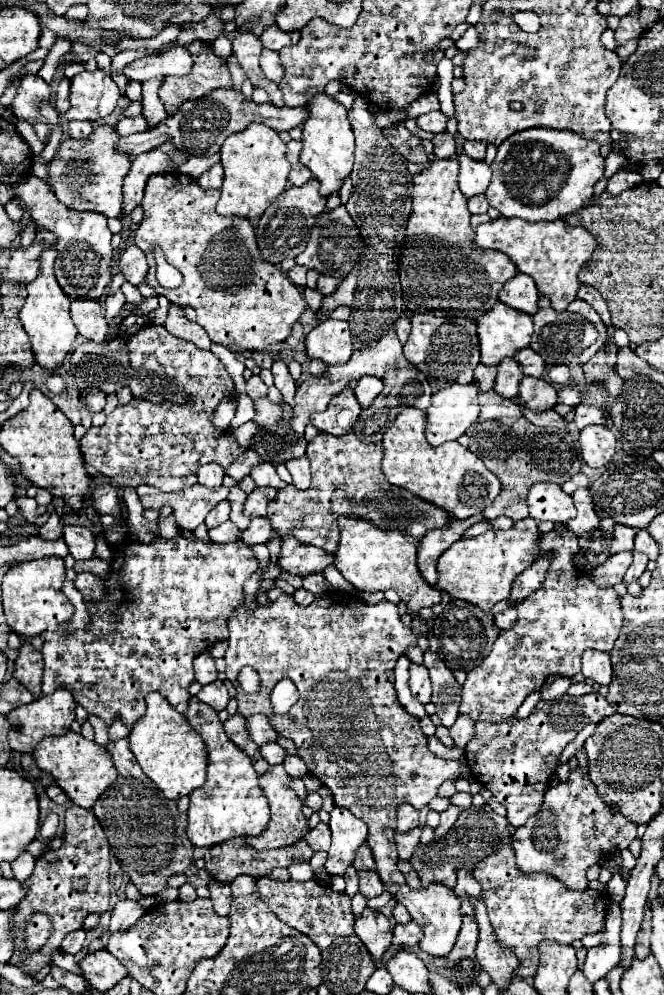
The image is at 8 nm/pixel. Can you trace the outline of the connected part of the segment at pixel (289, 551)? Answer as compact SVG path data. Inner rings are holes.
M282 537L280 541L280 561L278 567L290 575L322 573L324 567L334 563L334 555L316 549L312 545L302 545L294 537Z

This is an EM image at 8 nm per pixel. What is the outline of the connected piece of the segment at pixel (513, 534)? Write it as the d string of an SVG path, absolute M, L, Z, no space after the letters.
M530 517L516 521L508 531L490 529L474 539L460 539L438 559L438 587L454 599L462 599L482 611L490 611L498 601L506 601L510 597L512 581L536 561L538 539L538 525Z

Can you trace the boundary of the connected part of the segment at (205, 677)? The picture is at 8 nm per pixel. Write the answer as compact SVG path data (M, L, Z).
M208 651L194 659L194 675L196 675L196 681L200 683L212 683L218 679L214 657Z

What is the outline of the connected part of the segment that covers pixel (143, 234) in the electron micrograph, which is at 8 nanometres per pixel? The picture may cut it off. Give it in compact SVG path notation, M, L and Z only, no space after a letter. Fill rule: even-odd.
M178 171L158 173L148 177L144 201L142 201L144 219L136 229L136 245L144 251L150 263L146 283L154 287L158 295L164 295L170 303L176 303L180 307L192 307L198 313L198 325L206 329L208 337L214 343L242 347L248 351L268 349L274 343L282 343L290 335L292 325L306 309L304 295L276 265L268 265L266 261L262 261L250 221L244 217L218 215L214 209L216 201L218 201L218 189L204 191L200 189L200 185L196 185L192 177L182 175ZM150 245L160 245L166 261L182 273L184 281L180 287L166 289L156 281L156 263Z

